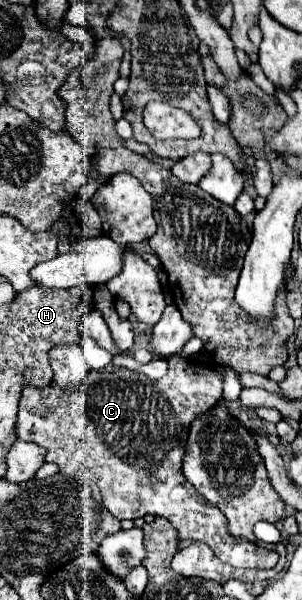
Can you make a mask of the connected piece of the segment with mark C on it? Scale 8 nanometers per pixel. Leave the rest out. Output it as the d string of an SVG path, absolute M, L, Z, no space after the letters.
M178 355L168 359L168 373L154 381L142 375L132 375L128 369L118 369L114 365L102 371L92 371L82 383L78 395L62 395L54 385L46 389L28 387L22 391L22 403L18 407L16 435L18 439L32 441L46 449L46 461L56 463L60 473L80 481L94 481L102 491L104 507L116 519L136 519L144 515L164 517L172 523L178 539L204 541L222 562L241 569L270 569L278 561L278 555L266 547L252 541L234 539L226 531L226 517L214 505L210 505L194 489L192 483L182 475L182 459L186 451L186 437L192 419L210 411L222 399L222 373L212 363L178 359Z

